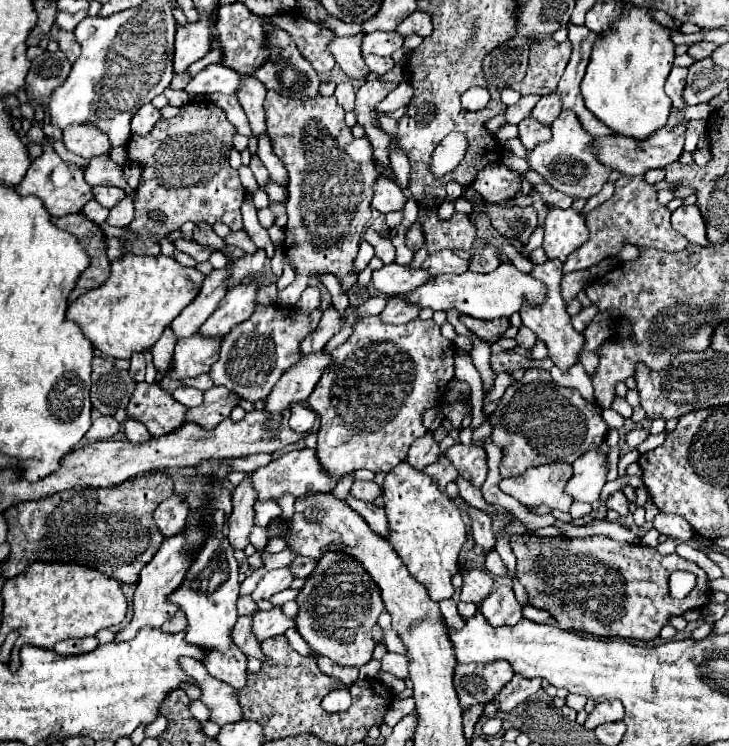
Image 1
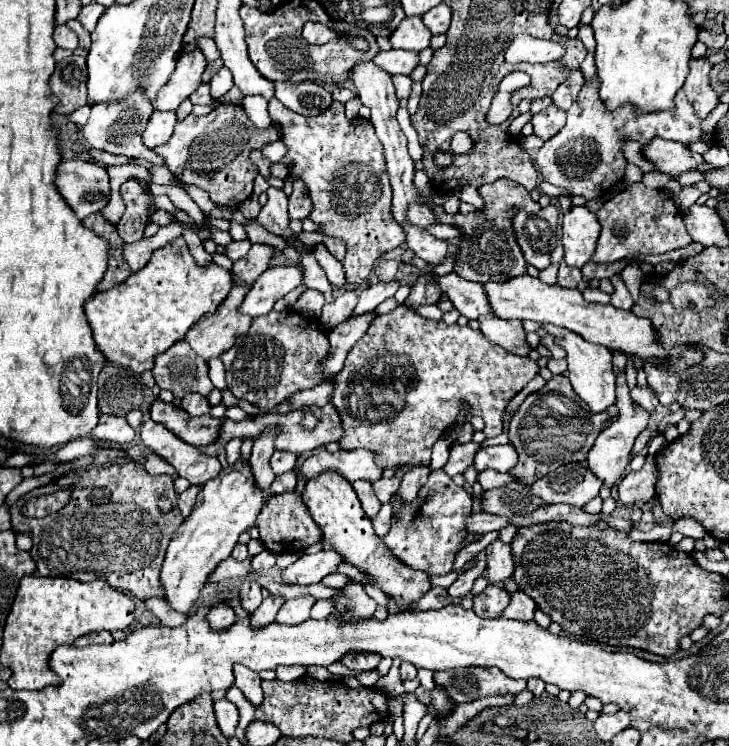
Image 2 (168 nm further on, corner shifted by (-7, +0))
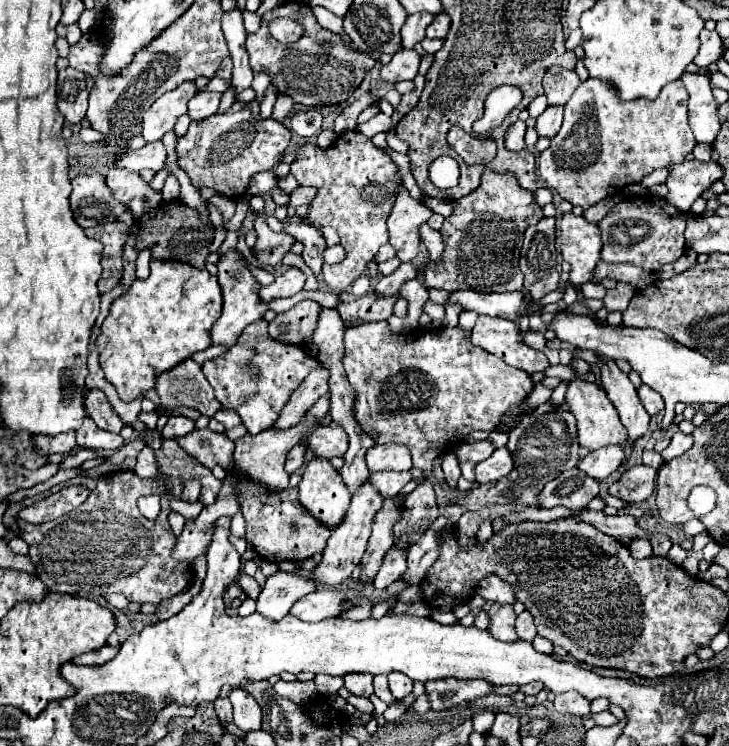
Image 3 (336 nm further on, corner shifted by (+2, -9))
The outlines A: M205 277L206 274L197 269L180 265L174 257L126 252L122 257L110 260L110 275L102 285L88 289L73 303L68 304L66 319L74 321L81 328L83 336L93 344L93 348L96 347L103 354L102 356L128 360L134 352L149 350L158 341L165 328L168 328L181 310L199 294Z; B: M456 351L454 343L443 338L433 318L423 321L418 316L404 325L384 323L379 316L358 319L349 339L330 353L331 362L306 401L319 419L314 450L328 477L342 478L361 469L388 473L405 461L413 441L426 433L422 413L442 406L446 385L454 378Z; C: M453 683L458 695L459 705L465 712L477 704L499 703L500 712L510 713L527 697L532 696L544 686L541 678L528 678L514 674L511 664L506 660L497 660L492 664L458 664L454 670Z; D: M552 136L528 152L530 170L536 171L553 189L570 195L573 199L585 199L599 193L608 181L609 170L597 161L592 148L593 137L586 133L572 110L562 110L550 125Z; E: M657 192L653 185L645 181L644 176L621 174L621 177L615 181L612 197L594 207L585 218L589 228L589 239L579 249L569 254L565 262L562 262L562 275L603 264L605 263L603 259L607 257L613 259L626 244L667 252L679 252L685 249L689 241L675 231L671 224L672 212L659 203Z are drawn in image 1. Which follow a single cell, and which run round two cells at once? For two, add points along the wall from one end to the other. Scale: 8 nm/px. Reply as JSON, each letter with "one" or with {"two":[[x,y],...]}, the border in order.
{"A":"one","B":"one","C":{"two":[[514,674],[501,688],[490,702]]},"D":"one","E":"one"}

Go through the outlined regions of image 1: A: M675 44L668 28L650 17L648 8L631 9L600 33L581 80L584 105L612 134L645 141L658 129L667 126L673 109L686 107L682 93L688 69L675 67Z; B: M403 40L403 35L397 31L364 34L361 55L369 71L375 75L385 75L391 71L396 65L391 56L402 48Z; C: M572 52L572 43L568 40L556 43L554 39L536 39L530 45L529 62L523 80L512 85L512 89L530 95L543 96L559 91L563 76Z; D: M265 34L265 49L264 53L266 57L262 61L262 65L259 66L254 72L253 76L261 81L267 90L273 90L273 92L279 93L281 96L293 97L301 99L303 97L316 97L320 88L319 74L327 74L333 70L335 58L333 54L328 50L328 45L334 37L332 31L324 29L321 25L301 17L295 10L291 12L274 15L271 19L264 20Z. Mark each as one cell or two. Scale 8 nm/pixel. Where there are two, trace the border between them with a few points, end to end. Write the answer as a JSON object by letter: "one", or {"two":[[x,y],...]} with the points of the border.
{"A":{"two":[[673,65],[663,85],[664,92],[668,96],[673,108]]},"B":{"two":[[390,57],[370,53],[364,58]]},"C":"one","D":{"two":[[271,20],[288,33],[298,50],[310,62],[312,68],[318,74]]}}

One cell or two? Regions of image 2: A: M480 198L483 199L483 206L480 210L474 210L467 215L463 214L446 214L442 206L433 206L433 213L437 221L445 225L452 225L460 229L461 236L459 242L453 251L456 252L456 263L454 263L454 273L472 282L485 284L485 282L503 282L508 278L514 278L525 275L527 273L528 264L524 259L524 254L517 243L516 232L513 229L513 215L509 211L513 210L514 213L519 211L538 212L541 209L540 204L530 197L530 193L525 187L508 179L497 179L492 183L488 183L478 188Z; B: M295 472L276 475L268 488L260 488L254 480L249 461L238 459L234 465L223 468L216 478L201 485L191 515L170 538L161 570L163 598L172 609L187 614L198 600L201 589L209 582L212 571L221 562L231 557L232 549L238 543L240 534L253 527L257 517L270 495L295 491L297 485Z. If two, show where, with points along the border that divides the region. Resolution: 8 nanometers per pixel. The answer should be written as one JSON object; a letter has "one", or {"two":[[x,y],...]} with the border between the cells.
{"A":"one","B":"one"}

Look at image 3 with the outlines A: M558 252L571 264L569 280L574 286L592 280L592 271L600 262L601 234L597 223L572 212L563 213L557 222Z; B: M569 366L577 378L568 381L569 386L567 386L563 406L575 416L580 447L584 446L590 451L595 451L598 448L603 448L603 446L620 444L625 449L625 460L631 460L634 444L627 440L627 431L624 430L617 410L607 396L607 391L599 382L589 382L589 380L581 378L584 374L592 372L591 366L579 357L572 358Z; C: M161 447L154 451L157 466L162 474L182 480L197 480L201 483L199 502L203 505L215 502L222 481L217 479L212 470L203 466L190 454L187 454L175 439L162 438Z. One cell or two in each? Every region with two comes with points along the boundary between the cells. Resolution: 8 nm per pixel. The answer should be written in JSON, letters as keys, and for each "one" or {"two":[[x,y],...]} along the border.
{"A":"one","B":"one","C":"one"}

